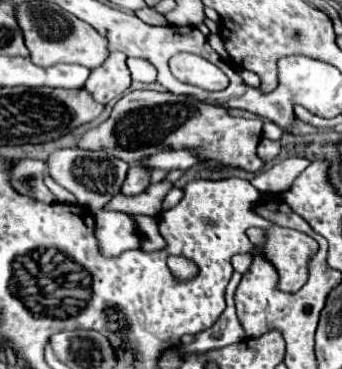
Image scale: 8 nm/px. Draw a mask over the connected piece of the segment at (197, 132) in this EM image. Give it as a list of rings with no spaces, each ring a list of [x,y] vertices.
[[[129,91],[125,93],[113,107],[111,115],[107,121],[101,125],[89,129],[83,133],[79,139],[77,147],[81,149],[103,149],[111,153],[113,157],[119,157],[133,165],[135,161],[149,159],[151,155],[163,151],[163,149],[203,149],[203,161],[219,161],[221,165],[227,167],[241,167],[245,171],[261,171],[265,167],[265,161],[257,155],[257,145],[261,141],[261,131],[263,131],[263,121],[257,119],[243,119],[243,117],[231,117],[223,107],[217,105],[207,105],[195,97],[183,97],[175,93],[159,93],[159,91]]]

